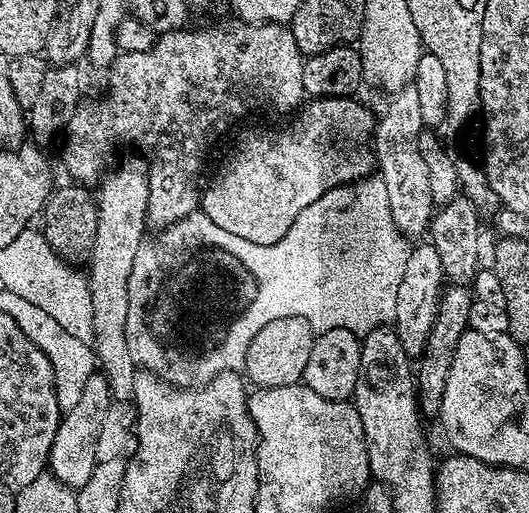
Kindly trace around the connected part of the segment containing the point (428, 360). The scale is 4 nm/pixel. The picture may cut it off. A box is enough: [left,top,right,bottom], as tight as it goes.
[414,283,474,418]

